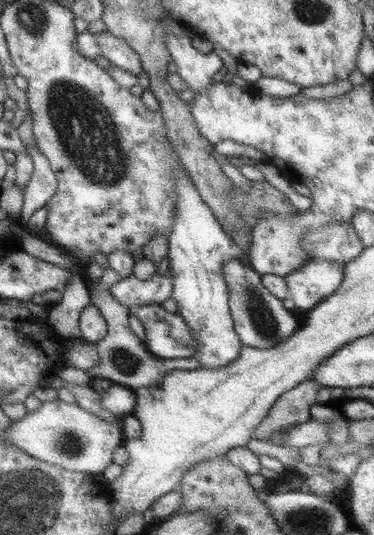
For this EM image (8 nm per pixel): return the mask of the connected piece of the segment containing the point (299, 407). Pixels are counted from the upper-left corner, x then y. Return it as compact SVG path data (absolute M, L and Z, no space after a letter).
M316 379L301 382L296 388L286 391L270 409L269 415L256 428L253 438L270 440L278 429L306 423L310 406L318 403L318 392L323 386Z

